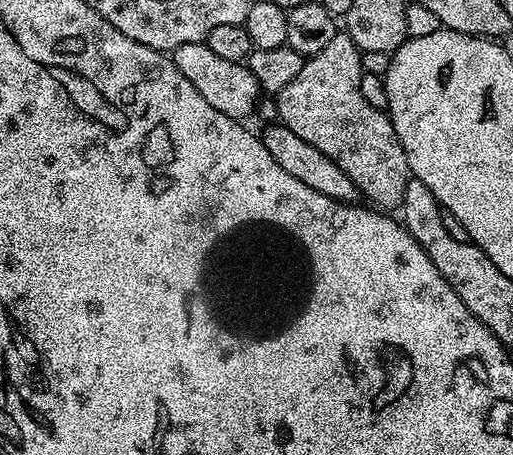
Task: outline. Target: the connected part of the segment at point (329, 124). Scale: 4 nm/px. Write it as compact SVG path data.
M338 31L334 39L322 51L305 60L302 71L298 76L290 79L282 91L275 94L276 116L279 124L290 127L294 135L306 139L310 147L318 147L322 155L334 159L346 175L355 183L357 190L369 197L373 206L384 211L399 210L402 199L406 195L406 183L410 179L406 151L402 151L402 143L392 126L392 118L387 112L378 107L370 107L360 90L360 49L348 38L347 32Z

